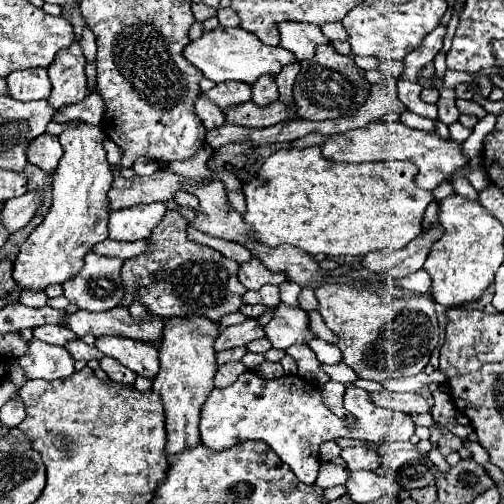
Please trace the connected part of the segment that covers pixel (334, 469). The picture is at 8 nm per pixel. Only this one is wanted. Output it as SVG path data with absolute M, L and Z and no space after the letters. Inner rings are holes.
M323 462L321 468L319 468L319 478L317 478L317 486L319 488L331 488L331 486L337 486L337 484L343 484L347 480L347 474L349 470L343 468L343 466L335 466L331 462Z

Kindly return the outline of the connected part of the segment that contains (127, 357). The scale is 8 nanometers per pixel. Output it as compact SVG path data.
M101 336L95 344L105 356L117 358L123 366L135 370L143 378L155 378L159 372L157 348L145 342L119 338L119 336Z

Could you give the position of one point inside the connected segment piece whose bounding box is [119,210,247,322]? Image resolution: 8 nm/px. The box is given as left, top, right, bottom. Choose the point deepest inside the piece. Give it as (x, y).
(176, 277)

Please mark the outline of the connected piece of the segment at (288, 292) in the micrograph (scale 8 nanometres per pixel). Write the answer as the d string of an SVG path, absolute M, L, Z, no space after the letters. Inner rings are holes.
M285 282L285 284L279 286L279 290L281 290L281 302L297 306L297 296L301 292L301 286L297 286L293 282Z

